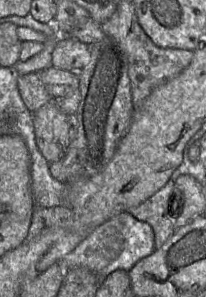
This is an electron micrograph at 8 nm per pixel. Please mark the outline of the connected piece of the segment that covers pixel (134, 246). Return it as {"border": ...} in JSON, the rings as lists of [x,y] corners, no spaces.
{"border":[[[121,212],[94,229],[62,259],[62,264],[66,269],[86,268],[99,278],[105,278],[116,270],[130,270],[155,249],[151,225],[138,220],[130,212]]]}

